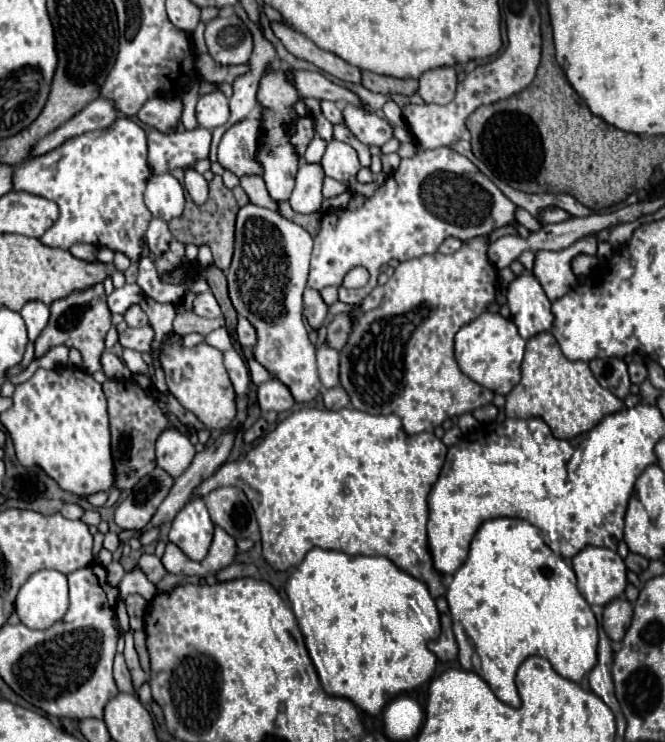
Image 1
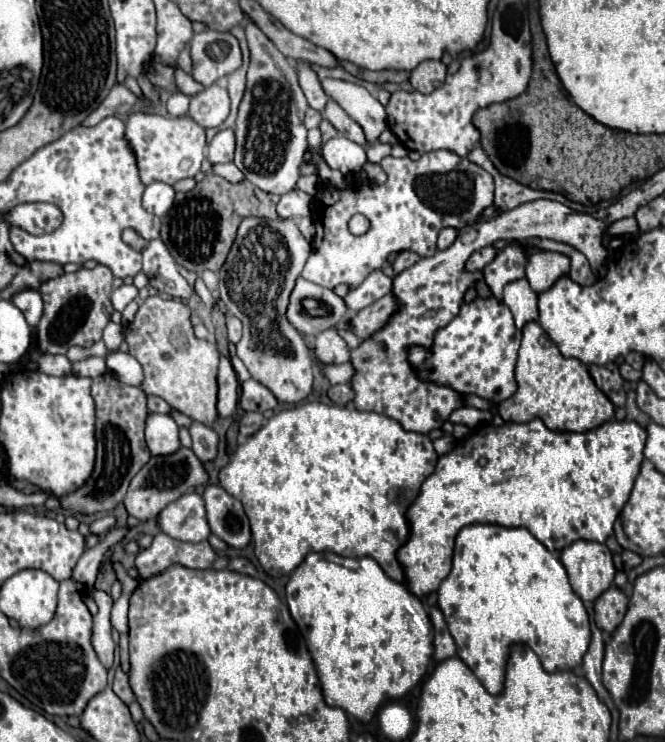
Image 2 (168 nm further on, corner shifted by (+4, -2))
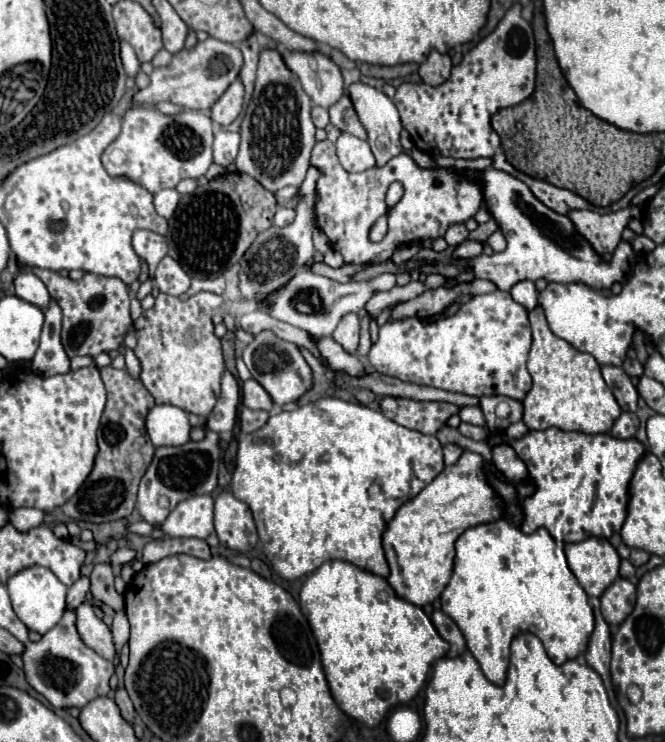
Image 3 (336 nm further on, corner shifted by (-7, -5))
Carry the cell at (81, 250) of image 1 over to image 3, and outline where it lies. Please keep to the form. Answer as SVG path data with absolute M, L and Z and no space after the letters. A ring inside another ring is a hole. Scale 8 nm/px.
M20 268L34 272L48 288L50 296L58 300L62 308L62 344L70 358L74 356L98 356L102 352L114 352L120 348L128 328L130 318L130 294L128 286L118 278L104 278L96 274L84 274L80 280L70 280L58 272L48 272L40 268Z

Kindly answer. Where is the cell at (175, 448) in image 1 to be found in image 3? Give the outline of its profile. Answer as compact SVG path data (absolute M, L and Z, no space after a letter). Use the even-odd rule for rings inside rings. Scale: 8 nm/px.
M156 404L146 416L146 432L154 446L176 446L190 440L188 414L172 404Z

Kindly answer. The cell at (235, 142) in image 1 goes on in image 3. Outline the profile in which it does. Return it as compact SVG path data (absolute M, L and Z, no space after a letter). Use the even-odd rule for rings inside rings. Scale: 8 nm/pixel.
M218 130L214 134L214 162L220 166L232 164L238 154L238 144L240 144L240 136L236 132Z

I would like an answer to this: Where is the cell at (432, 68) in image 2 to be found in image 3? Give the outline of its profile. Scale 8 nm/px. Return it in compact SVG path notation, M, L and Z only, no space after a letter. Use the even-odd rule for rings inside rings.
M432 50L432 52L428 54L428 58L420 64L418 74L420 74L420 78L422 78L426 84L438 86L438 84L442 84L444 80L448 80L450 70L452 70L452 60L450 60L450 56Z

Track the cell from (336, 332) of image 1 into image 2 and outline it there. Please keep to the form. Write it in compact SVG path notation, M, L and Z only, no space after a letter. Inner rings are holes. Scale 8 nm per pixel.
M389 293L389 295L381 297L379 301L375 301L373 305L357 311L357 313L349 319L349 327L351 327L351 331L353 331L357 337L365 339L365 337L369 337L371 333L375 333L377 329L381 329L395 309L397 309L397 299Z

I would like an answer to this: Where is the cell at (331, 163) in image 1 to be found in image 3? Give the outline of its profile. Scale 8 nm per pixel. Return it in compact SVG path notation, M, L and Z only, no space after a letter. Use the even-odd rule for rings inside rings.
M342 132L340 138L336 140L336 150L338 150L338 160L348 172L362 172L368 170L376 164L372 150L366 140L360 140L352 134Z

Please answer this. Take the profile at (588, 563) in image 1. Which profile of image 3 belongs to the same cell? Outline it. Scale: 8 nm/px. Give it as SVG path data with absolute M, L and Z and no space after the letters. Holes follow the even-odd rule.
M588 538L566 544L566 560L588 596L600 596L616 578L620 556L606 538Z

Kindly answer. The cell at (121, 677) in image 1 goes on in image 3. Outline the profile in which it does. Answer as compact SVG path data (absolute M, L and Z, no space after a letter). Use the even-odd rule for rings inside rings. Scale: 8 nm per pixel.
M80 604L76 608L76 630L80 632L80 638L84 644L92 650L96 650L100 656L106 660L114 660L116 650L112 642L112 632L110 628L94 614L92 606Z

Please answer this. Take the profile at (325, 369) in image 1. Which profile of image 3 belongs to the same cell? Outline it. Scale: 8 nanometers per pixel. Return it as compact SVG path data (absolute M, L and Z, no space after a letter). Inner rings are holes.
M350 312L348 316L344 316L338 324L338 328L334 330L332 338L342 344L344 350L356 354L356 348L358 348L358 332L360 332L360 320L358 320L358 314Z

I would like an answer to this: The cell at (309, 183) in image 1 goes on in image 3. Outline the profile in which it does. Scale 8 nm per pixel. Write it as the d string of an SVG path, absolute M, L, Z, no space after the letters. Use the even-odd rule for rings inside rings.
M278 208L276 216L274 216L274 226L280 226L280 228L286 226L286 224L290 224L294 220L294 216L296 216L294 210L290 210L290 208Z

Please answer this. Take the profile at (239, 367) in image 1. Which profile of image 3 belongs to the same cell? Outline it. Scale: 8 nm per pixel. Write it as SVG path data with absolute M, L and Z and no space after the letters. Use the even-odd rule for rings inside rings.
M224 372L222 376L222 394L212 410L212 414L206 418L206 428L214 430L218 434L232 430L236 422L236 410L240 404L240 386L238 380L230 374Z

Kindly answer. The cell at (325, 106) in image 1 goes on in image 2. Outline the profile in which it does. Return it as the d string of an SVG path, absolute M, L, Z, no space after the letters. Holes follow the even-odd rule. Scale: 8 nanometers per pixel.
M297 61L297 73L299 73L299 85L301 85L301 89L303 89L309 105L321 113L325 109L329 97L323 93L315 71L309 67L309 63Z

